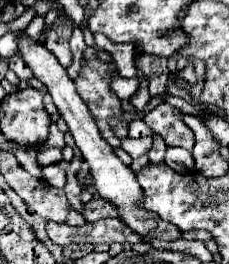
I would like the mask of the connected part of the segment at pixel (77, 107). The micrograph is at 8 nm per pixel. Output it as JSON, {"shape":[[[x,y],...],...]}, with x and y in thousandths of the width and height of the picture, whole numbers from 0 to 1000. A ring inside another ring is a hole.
{"shape":[[[87,129],[79,182],[87,182],[87,212],[96,212],[96,220],[114,227],[114,242],[148,265],[148,288],[157,288],[183,318],[201,318],[201,333],[210,333],[210,348],[218,348],[218,364],[227,364],[227,379],[236,379],[262,439],[271,439],[279,462],[297,470],[297,485],[306,485],[306,500],[314,500],[314,515],[323,515],[323,530],[332,530],[332,553],[349,561],[367,606],[376,606],[384,629],[393,629],[393,674],[402,674],[402,705],[419,712],[419,727],[428,727],[445,750],[463,750],[463,758],[480,758],[480,765],[498,765],[498,773],[515,780],[515,795],[524,795],[524,833],[533,833],[550,856],[568,856],[585,879],[603,879],[603,886],[620,886],[620,894],[699,902],[699,909],[769,909],[769,902],[786,902],[795,879],[786,879],[760,848],[716,841],[716,833],[690,826],[672,803],[646,803],[646,795],[620,788],[620,720],[611,720],[611,705],[603,705],[603,689],[594,689],[585,652],[498,591],[480,545],[437,515],[437,492],[428,492],[428,477],[419,477],[419,462],[410,462],[384,402],[376,402],[376,394],[358,386],[358,371],[341,364],[323,311],[306,303],[297,273],[271,265],[271,250],[262,250],[253,227],[236,220],[236,205],[218,205],[218,189],[201,189],[201,182],[192,182],[183,167],[166,167],[157,152],[114,144],[105,129]]]}

